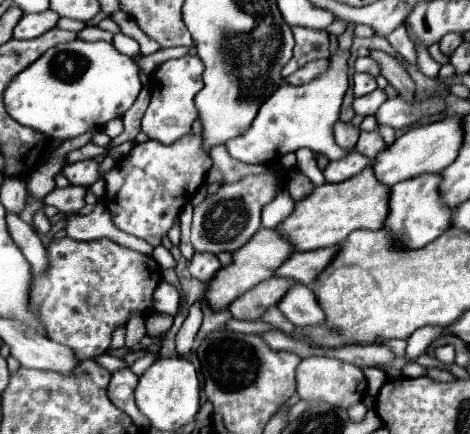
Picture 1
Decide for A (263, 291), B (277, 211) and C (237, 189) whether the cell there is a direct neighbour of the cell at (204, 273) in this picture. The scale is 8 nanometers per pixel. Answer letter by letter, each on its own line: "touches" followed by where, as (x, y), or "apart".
A: apart
B: apart
C: touches (207, 252)

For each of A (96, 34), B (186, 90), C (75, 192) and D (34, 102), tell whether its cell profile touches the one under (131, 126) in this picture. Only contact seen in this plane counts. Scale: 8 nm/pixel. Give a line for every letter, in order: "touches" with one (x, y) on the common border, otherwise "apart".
A: apart
B: touches (146, 108)
C: apart
D: touches (133, 103)

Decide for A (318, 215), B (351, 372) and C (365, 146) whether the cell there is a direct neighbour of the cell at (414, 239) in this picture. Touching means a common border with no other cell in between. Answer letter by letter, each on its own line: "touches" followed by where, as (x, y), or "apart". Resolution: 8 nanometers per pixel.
A: touches (388, 207)
B: apart
C: apart

